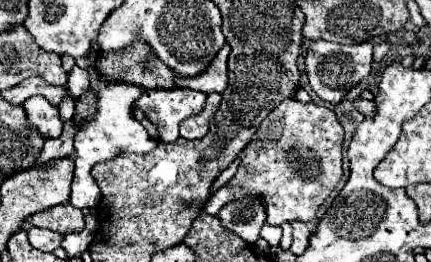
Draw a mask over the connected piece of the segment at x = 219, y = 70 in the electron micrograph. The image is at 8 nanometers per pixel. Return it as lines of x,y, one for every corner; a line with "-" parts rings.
225,45
215,55
215,59
207,67
207,71
203,71
203,75
197,75
195,79
183,79
181,75
175,75
175,85
203,91
207,95
225,91
225,87
227,87
227,55
229,55
229,45

